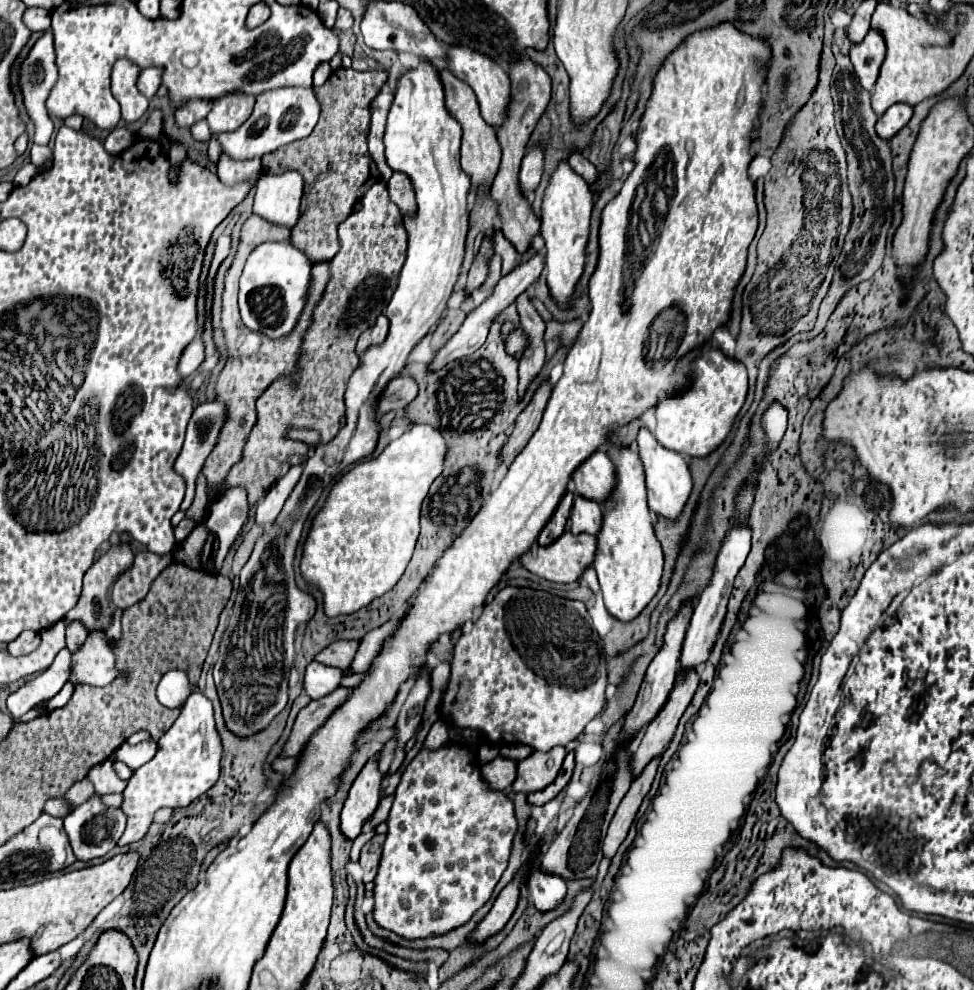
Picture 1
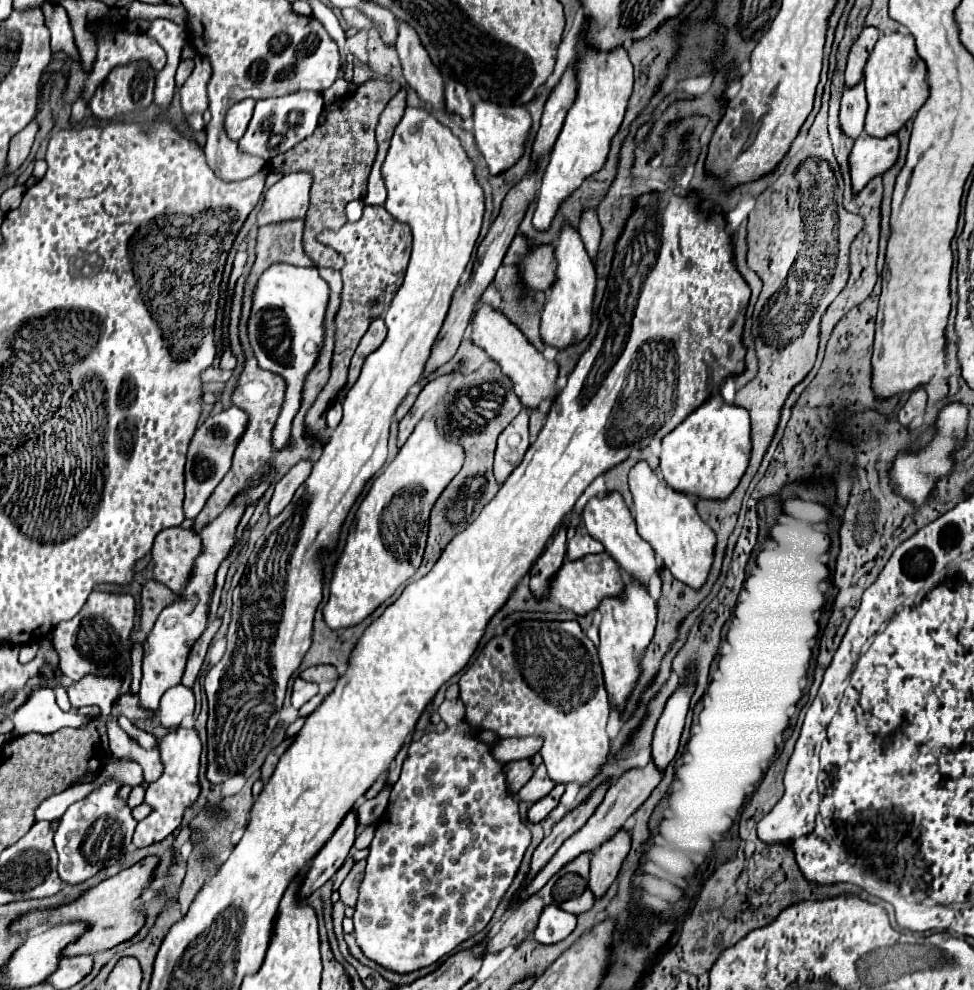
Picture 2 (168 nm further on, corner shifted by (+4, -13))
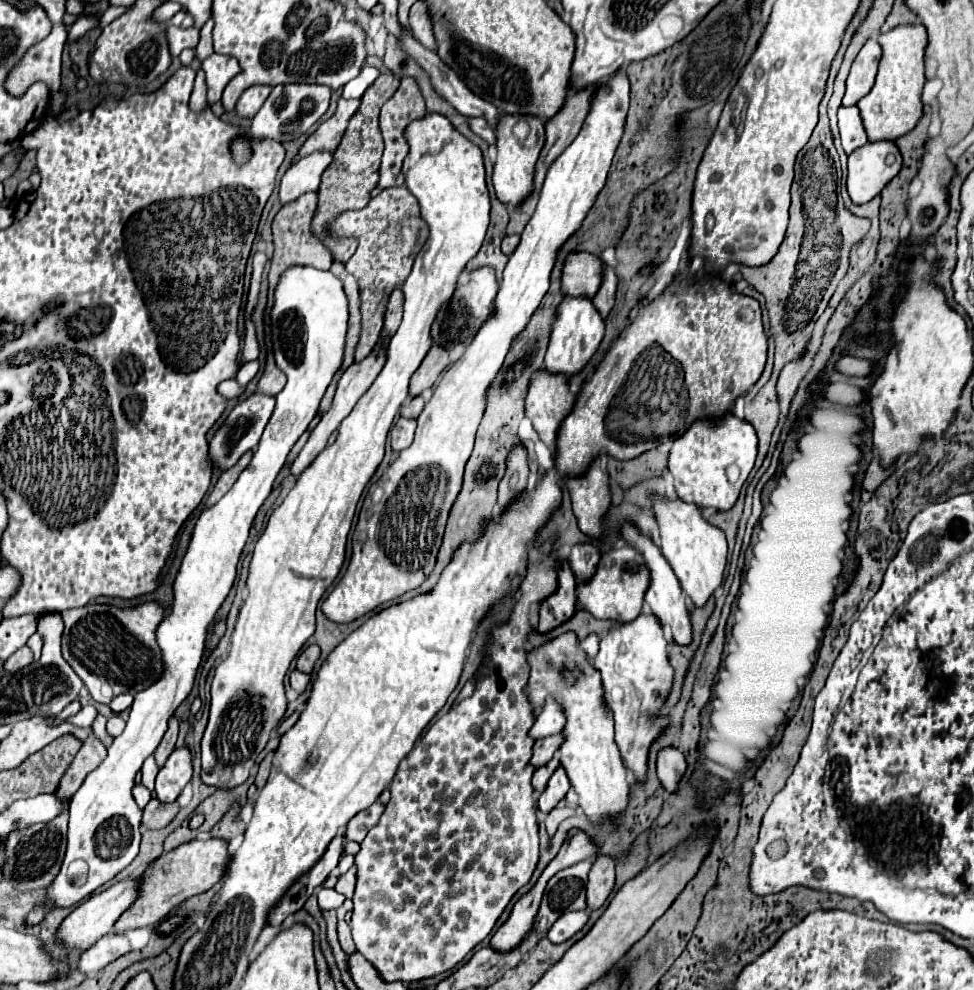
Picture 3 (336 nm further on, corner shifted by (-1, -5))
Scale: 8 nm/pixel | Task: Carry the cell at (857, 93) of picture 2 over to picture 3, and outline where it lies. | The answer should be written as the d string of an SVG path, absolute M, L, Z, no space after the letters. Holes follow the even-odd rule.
M857 105L839 109L839 135L841 135L841 145L847 155L851 155L851 151L867 143L867 135L865 135Z

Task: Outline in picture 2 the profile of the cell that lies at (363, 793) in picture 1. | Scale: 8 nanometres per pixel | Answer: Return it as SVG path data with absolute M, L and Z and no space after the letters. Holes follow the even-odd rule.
M348 811L346 819L338 825L338 829L330 837L330 841L314 857L310 871L304 876L299 888L299 899L306 901L314 891L322 887L342 867L344 859L348 857L350 847L354 845L356 829L358 829L358 813Z

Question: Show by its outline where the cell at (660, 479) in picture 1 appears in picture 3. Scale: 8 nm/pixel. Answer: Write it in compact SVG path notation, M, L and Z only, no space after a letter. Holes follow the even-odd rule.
M653 495L653 511L661 533L661 551L667 563L673 567L681 589L687 593L695 607L705 607L709 597L721 587L727 565L727 541L725 533L709 525L701 511L685 501L669 501L667 497Z

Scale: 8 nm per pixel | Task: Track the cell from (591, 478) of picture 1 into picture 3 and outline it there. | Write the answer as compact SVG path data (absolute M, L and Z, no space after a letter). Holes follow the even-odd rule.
M625 525L623 527L623 535L629 543L633 543L633 547L637 551L643 553L645 557L645 563L647 567L651 569L651 585L649 585L649 591L645 595L645 601L647 601L647 607L651 613L655 613L655 617L659 619L661 625L669 625L671 627L671 637L673 637L673 643L677 645L689 645L691 639L693 639L693 629L691 629L691 619L689 619L689 607L687 607L687 597L671 569L671 565L667 563L667 559L663 557L661 549L649 539L645 537L643 533L639 533L633 525Z

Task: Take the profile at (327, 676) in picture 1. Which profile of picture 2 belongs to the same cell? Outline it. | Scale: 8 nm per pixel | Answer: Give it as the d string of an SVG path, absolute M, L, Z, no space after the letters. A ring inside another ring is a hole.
M296 679L294 681L294 687L292 687L292 707L294 709L300 709L316 693L318 693L318 685L316 683L308 683L304 679Z

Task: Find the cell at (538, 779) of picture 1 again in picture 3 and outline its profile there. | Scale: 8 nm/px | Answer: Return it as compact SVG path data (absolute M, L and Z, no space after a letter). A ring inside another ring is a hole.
M555 755L549 763L545 763L543 767L537 767L537 769L535 769L535 775L533 775L533 787L535 787L537 793L543 793L543 791L545 791L547 781L549 781L549 777L553 775L553 771L555 771L557 767L559 767L559 757Z

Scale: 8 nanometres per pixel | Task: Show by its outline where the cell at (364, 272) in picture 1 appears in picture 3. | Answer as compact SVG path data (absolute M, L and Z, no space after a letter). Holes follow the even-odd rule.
M401 185L381 191L361 211L345 211L335 219L329 231L333 235L355 237L359 241L355 255L347 261L345 267L359 281L359 289L361 289L363 329L361 329L361 341L355 351L355 361L361 361L373 351L379 339L379 333L383 329L383 315L391 291L407 279L415 255L421 251L423 243L427 241L427 223L423 223L419 215L419 203L415 203L415 197L407 191L405 185Z

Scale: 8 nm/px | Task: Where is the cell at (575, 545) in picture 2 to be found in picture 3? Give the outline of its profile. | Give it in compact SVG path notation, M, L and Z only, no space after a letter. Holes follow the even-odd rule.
M593 543L575 545L571 549L569 565L571 565L571 571L575 573L575 579L579 583L585 583L587 579L591 579L591 575L595 575L597 563L599 563L599 551Z

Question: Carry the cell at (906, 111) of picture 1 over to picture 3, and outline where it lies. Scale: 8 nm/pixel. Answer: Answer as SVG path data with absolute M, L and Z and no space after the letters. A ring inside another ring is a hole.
M893 141L867 143L849 155L847 191L855 205L871 201L899 173L901 153Z

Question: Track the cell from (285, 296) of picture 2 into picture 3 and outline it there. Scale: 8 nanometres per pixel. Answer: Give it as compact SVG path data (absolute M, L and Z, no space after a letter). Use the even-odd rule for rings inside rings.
M291 267L283 273L275 291L271 333L275 361L277 367L285 371L287 385L277 395L273 417L263 431L251 463L239 475L235 485L213 507L201 513L195 525L189 551L181 563L181 571L173 585L175 603L171 607L171 613L161 621L157 629L157 643L163 653L165 673L155 685L135 695L125 731L113 739L103 763L87 775L79 791L73 795L69 807L67 853L61 871L53 879L51 887L45 891L45 901L27 913L27 927L39 925L53 909L77 905L95 889L111 881L137 857L141 841L139 823L143 811L139 809L131 793L135 785L135 775L141 769L143 761L155 753L167 731L171 715L193 689L205 647L207 629L235 583L237 565L241 559L241 551L247 543L253 519L263 501L269 497L273 481L277 479L291 447L297 443L297 439L305 433L305 429L317 415L319 403L333 375L343 363L347 321L347 295L343 291L343 283L331 271L319 271L313 267Z

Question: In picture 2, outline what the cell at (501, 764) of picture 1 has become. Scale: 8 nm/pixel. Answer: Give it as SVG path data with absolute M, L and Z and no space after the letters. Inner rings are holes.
M522 759L522 761L506 763L506 765L504 765L504 773L506 773L508 791L510 791L512 795L516 795L516 793L520 791L520 787L522 787L524 783L528 783L528 779L532 777L534 767L530 765L528 759Z

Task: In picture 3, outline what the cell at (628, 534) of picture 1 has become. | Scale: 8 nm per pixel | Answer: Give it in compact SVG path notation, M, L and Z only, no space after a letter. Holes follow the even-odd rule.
M641 613L635 621L615 627L599 643L599 653L593 667L601 673L603 697L613 713L615 743L627 769L635 775L637 783L645 781L647 755L651 745L669 727L671 719L661 715L661 707L673 687L673 667L667 655L667 641L661 623L651 613Z

